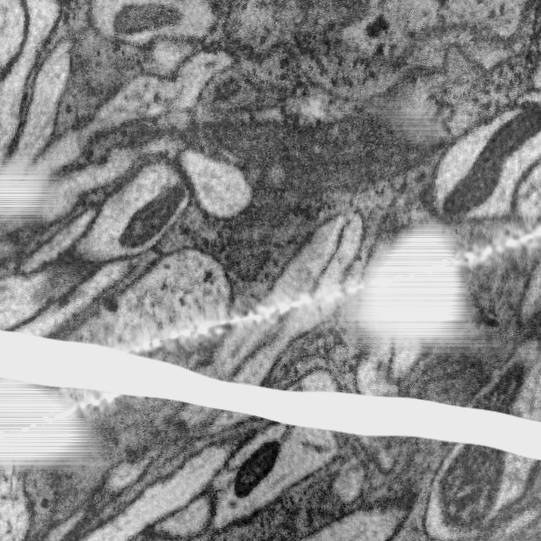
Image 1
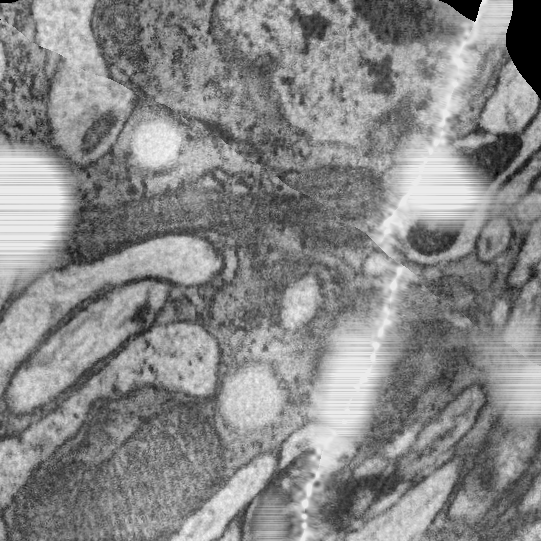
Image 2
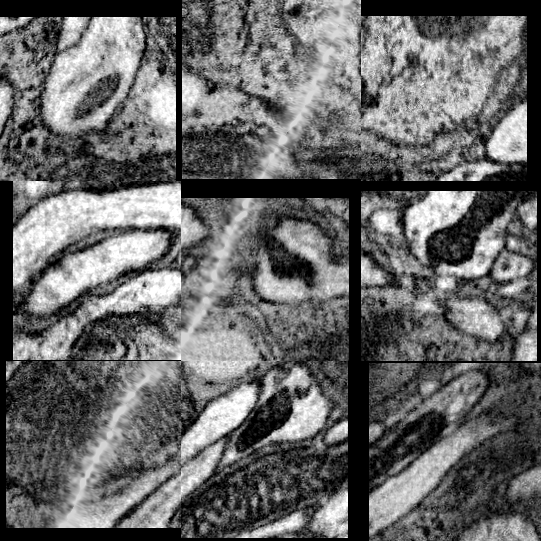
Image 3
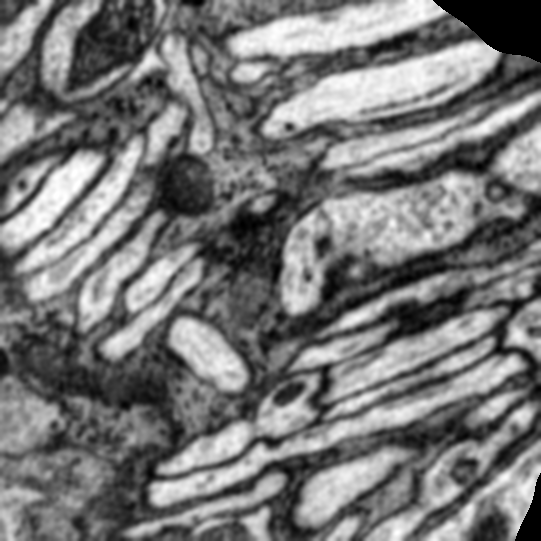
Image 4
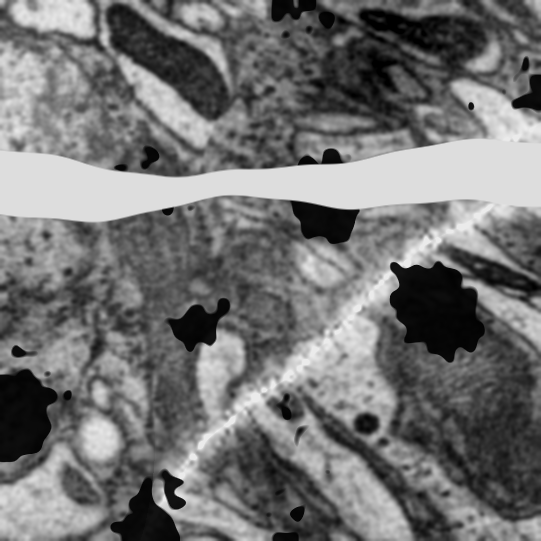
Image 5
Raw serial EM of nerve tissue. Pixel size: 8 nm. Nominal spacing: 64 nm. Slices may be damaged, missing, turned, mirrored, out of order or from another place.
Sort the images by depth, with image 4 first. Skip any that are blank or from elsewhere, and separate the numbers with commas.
4, 1, 5, 2, 3

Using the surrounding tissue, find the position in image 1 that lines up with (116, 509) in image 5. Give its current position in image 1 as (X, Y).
(97, 58)

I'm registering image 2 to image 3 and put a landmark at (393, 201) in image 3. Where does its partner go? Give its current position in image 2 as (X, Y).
(366, 223)

